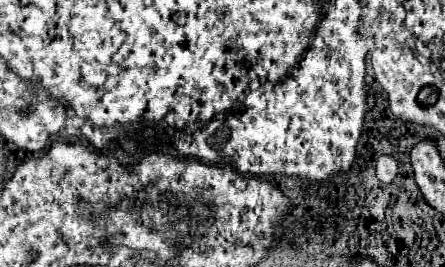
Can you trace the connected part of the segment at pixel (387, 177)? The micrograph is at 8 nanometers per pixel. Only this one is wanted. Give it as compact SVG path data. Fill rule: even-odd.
M384 154L384 156L378 158L378 164L376 164L376 176L378 176L384 184L390 184L390 182L394 180L396 172L398 172L398 164L396 164L396 160L394 160L392 156Z

